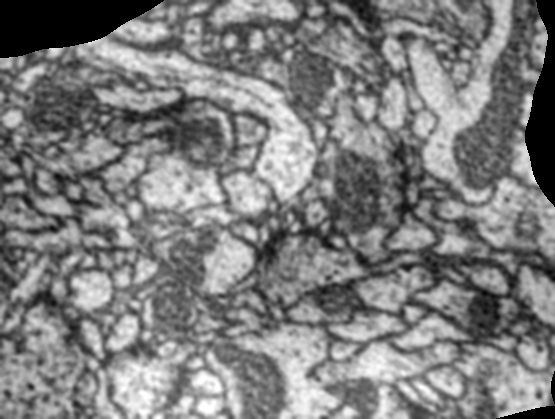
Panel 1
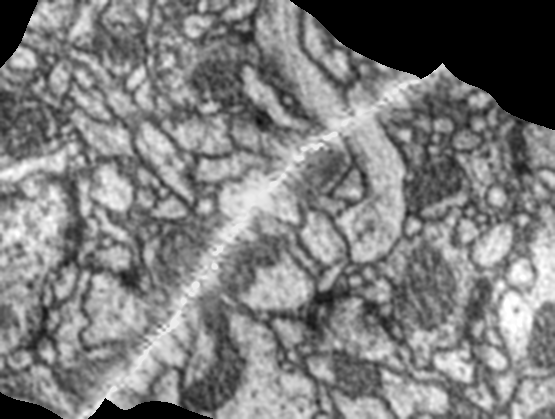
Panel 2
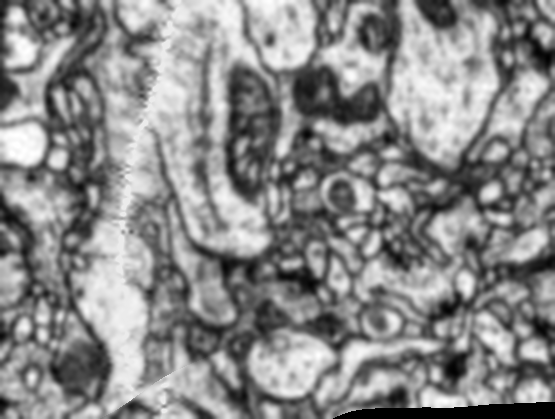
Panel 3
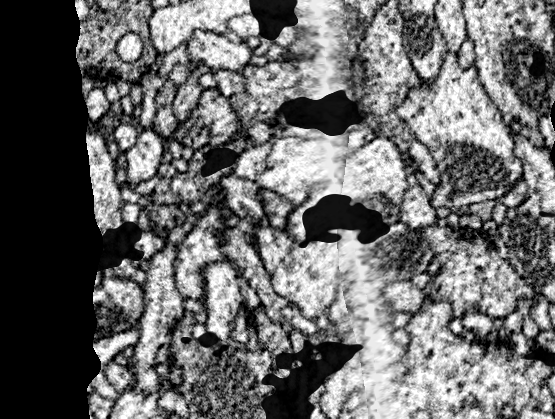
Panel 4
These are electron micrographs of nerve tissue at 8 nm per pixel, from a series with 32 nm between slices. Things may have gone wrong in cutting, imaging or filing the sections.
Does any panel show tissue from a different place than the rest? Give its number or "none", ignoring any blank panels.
3

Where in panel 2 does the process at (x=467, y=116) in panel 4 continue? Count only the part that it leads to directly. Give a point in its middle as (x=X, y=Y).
(x=232, y=382)

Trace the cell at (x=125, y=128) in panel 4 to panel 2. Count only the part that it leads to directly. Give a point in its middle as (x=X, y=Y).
(x=478, y=103)

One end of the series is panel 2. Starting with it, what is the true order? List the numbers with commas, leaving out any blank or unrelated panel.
2, 1, 4

